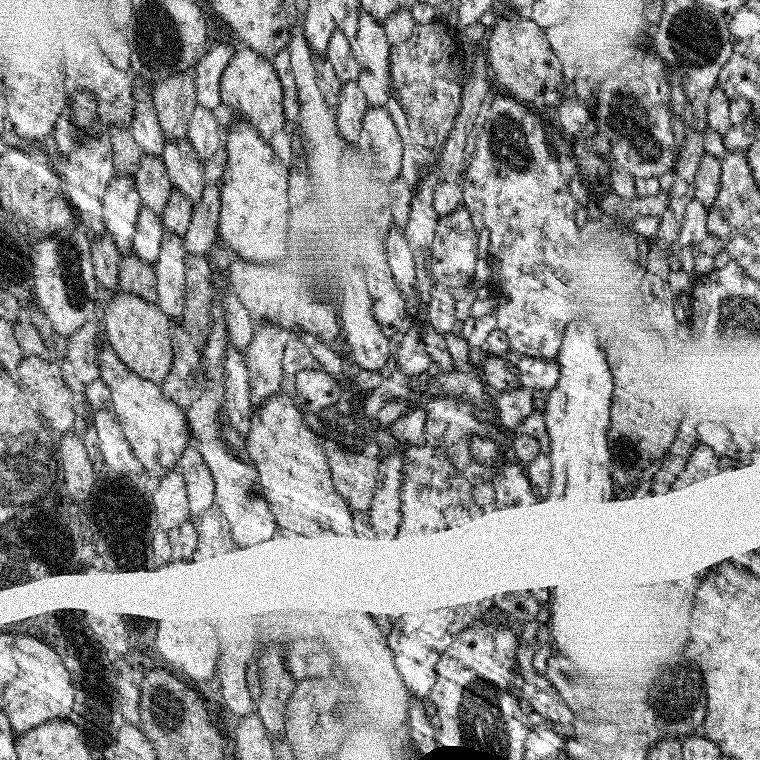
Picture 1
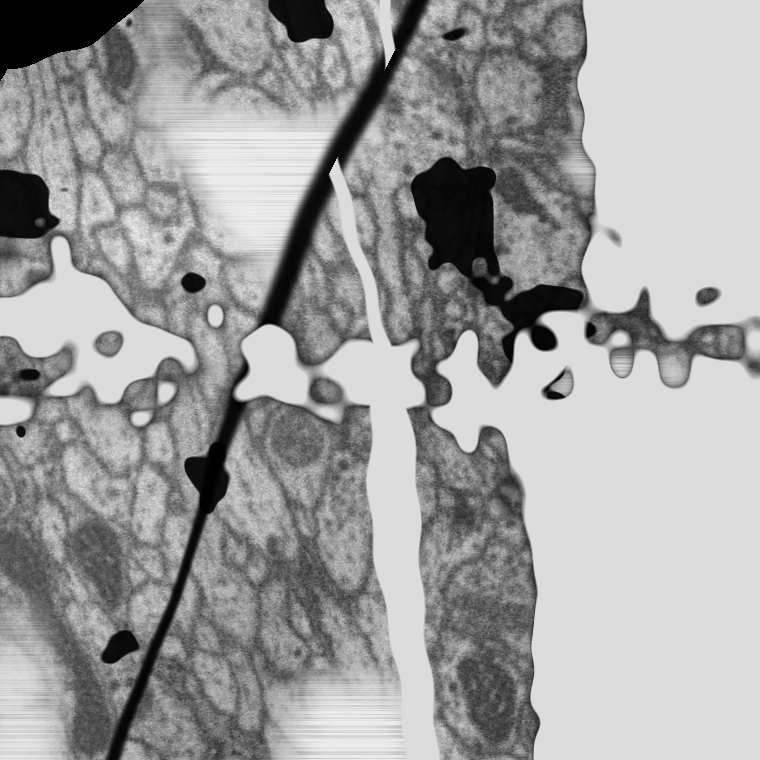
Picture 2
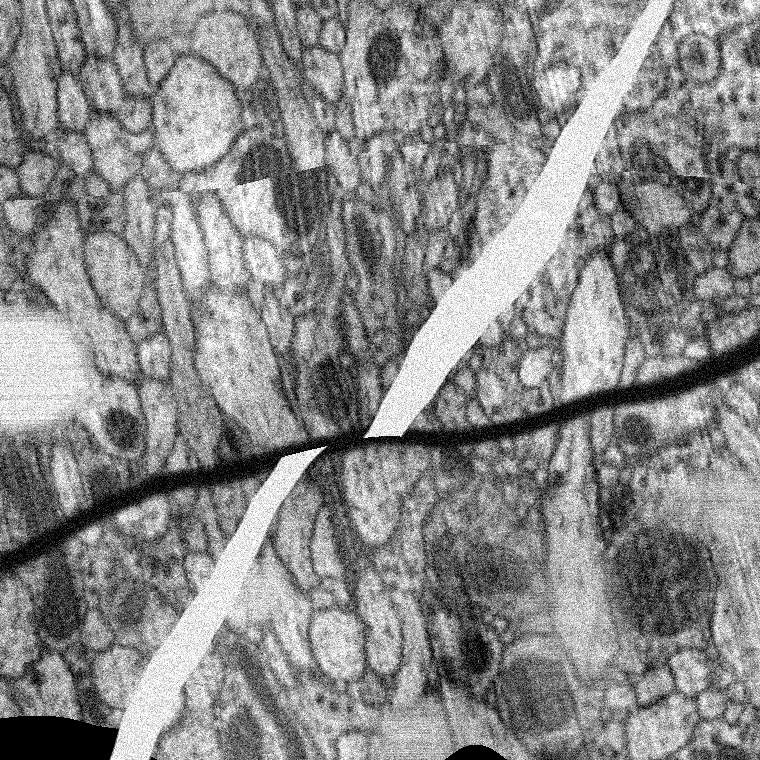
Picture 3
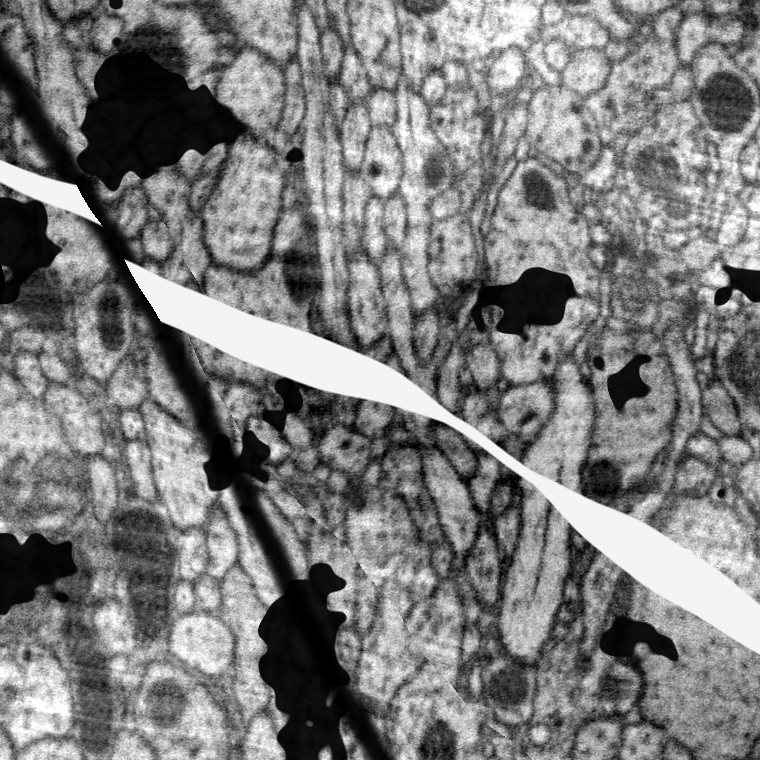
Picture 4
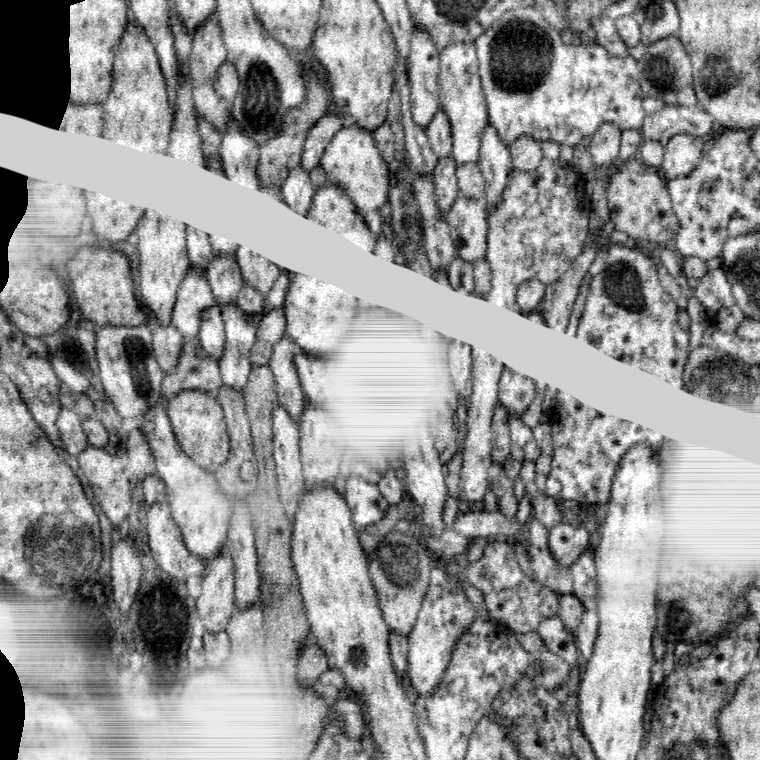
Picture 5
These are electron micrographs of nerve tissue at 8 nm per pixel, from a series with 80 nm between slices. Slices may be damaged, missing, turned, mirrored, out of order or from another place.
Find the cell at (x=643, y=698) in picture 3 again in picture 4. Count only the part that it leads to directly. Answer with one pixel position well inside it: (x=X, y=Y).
(x=598, y=743)

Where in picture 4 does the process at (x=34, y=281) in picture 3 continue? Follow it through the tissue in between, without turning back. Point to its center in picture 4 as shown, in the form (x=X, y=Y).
(x=187, y=483)

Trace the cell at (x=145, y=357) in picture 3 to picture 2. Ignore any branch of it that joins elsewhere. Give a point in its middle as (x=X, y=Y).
(x=160, y=443)

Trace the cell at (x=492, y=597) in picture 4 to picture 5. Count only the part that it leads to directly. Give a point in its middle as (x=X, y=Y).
(x=557, y=639)

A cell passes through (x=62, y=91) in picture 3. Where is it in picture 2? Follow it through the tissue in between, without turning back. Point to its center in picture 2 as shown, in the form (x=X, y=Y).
(x=98, y=208)

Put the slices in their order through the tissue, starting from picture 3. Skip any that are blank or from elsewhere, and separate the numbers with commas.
3, 2, 5, 1, 4

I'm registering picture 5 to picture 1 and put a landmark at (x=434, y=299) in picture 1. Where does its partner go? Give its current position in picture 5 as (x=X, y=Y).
(x=492, y=433)

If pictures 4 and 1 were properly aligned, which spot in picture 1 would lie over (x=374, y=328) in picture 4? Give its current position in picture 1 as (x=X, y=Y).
(x=393, y=324)

